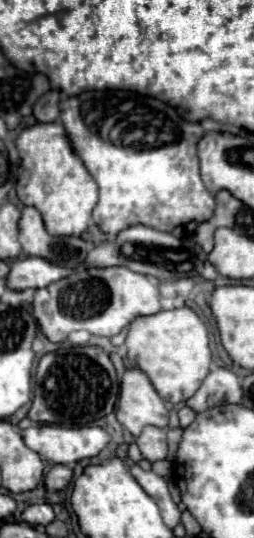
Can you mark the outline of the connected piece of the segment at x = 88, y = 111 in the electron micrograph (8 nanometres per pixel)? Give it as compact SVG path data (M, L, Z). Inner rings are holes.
M94 91L76 97L62 97L60 119L74 153L82 159L98 185L100 199L94 207L92 219L108 235L108 239L114 239L118 231L134 223L142 223L158 231L172 231L174 227L188 225L190 221L206 221L214 213L214 197L206 191L200 179L196 153L196 143L204 131L198 123L180 119L172 107L158 99L142 97L130 91Z

